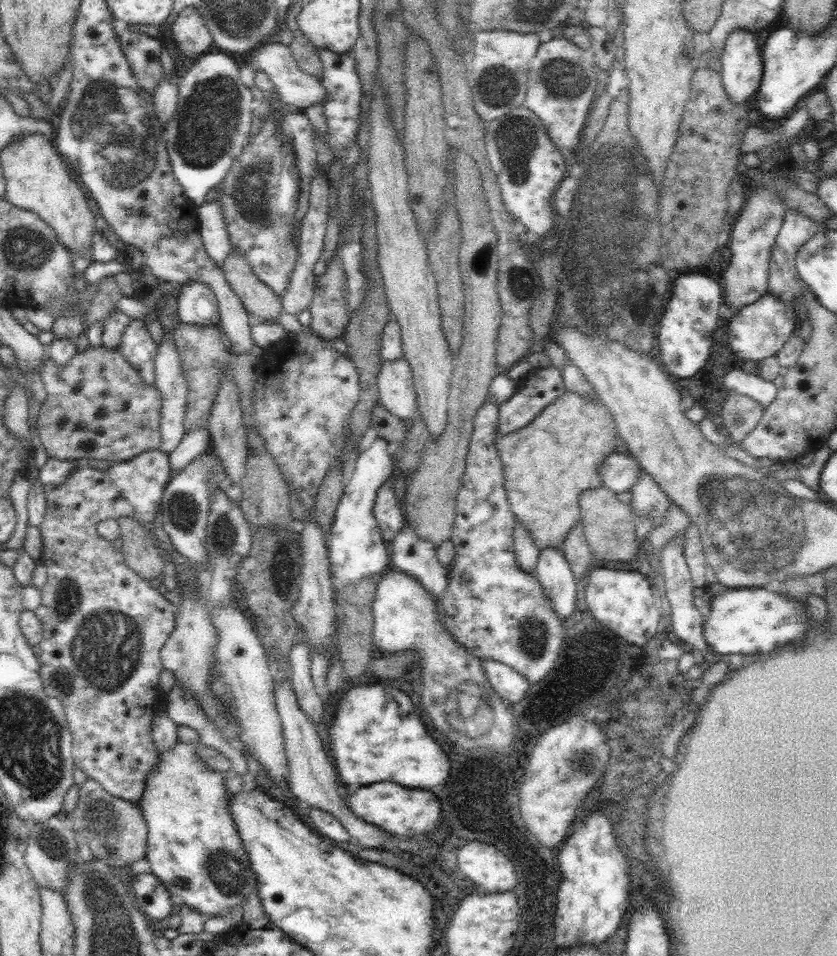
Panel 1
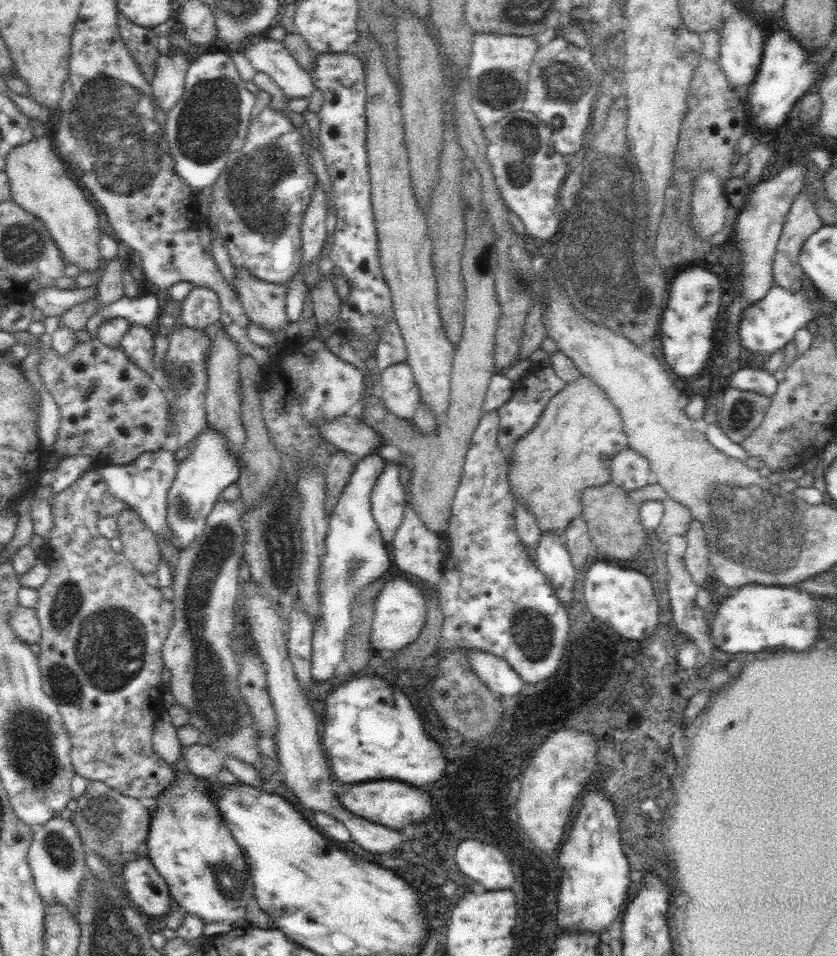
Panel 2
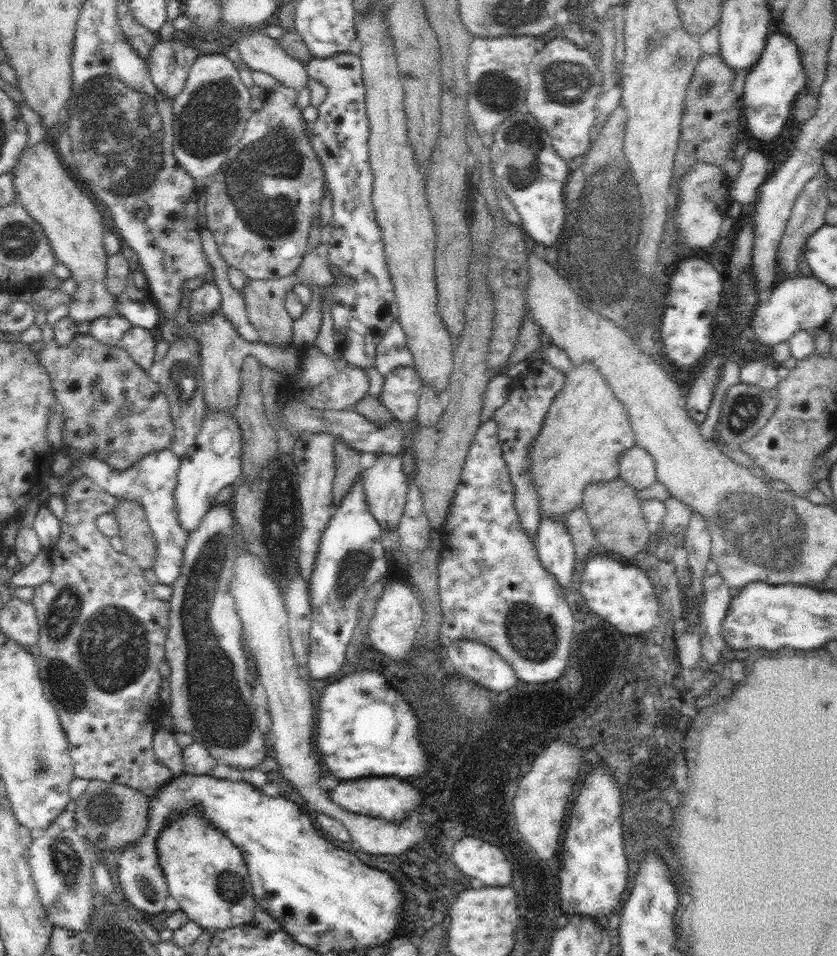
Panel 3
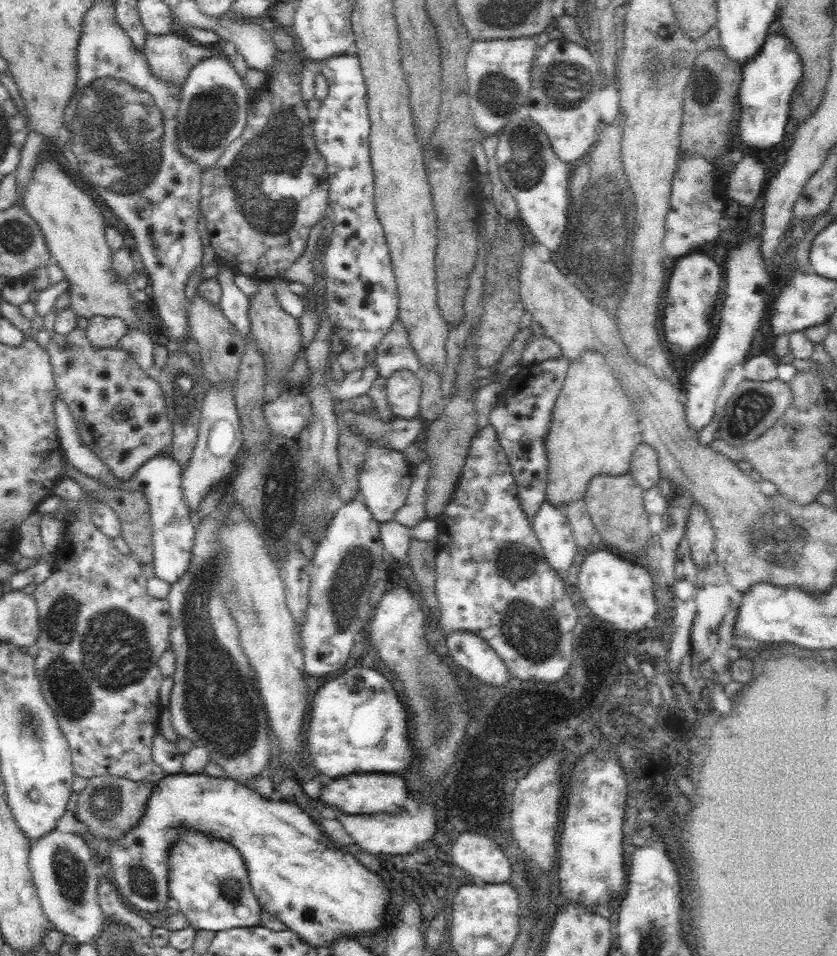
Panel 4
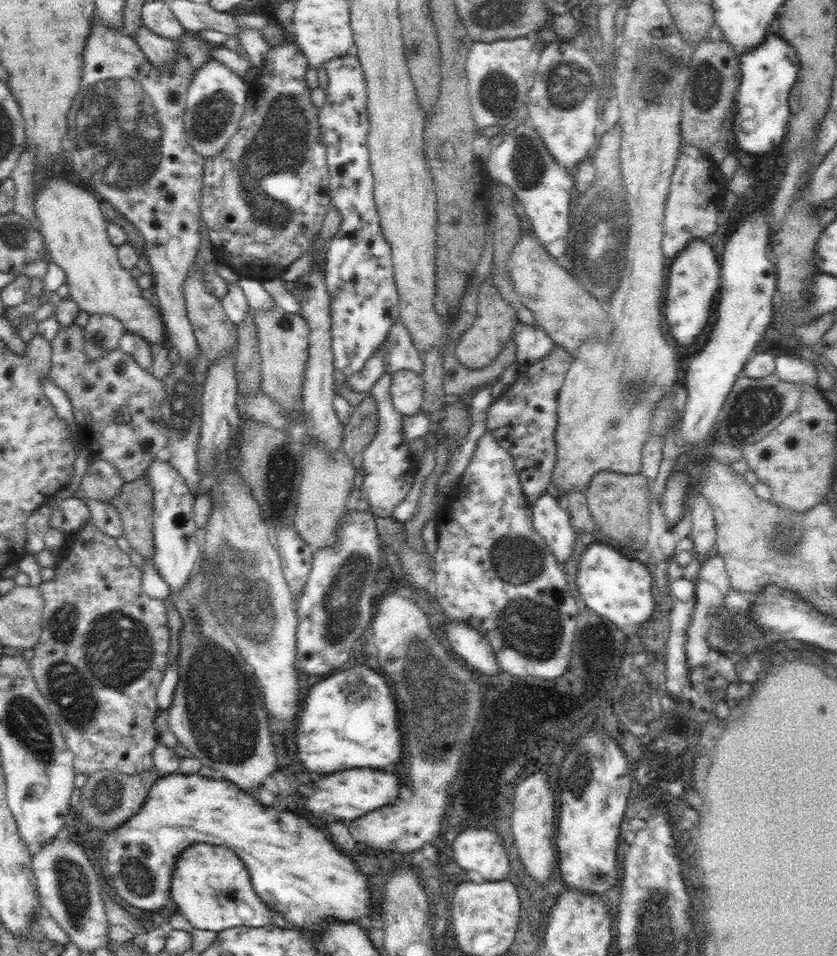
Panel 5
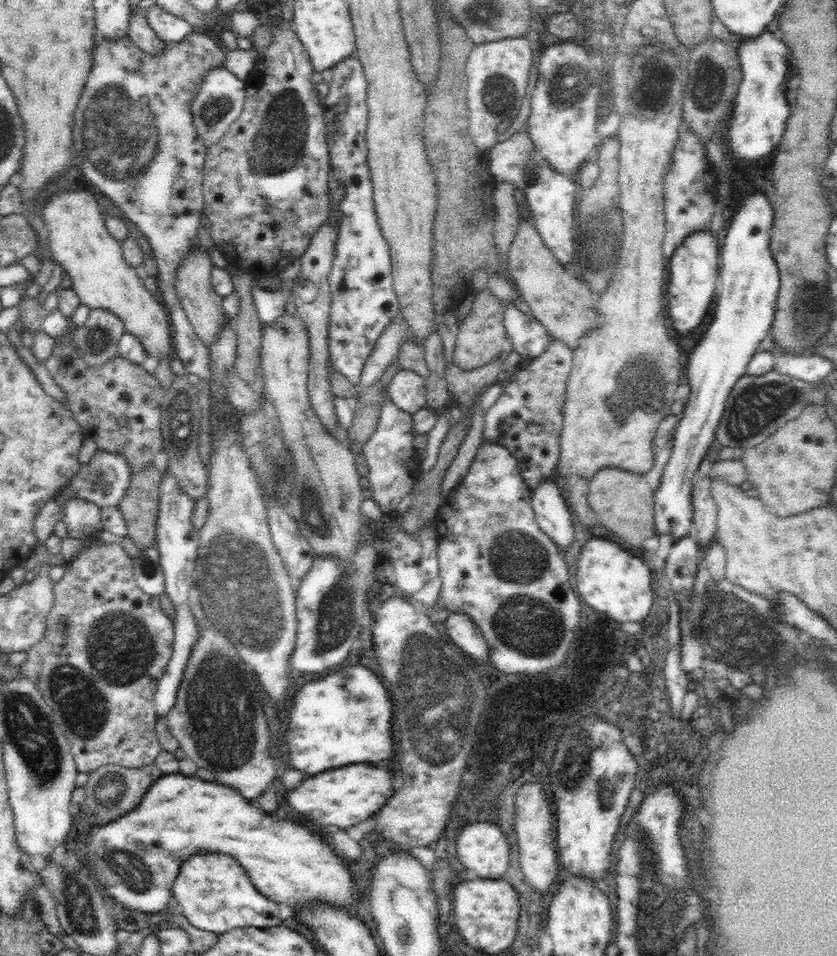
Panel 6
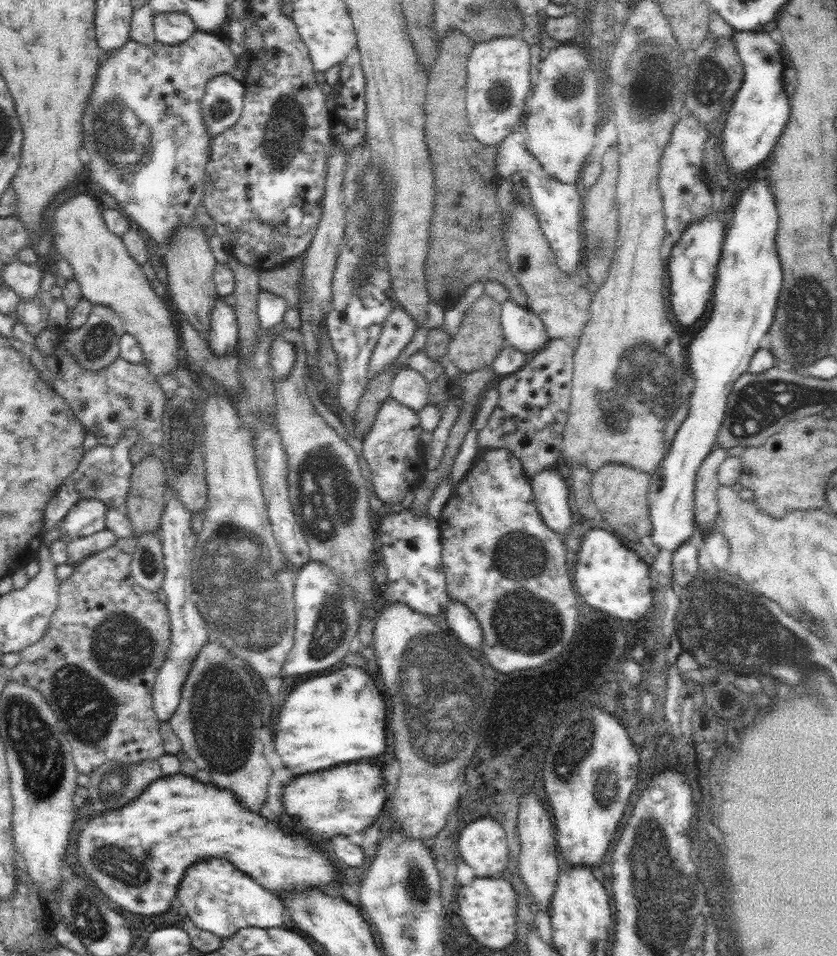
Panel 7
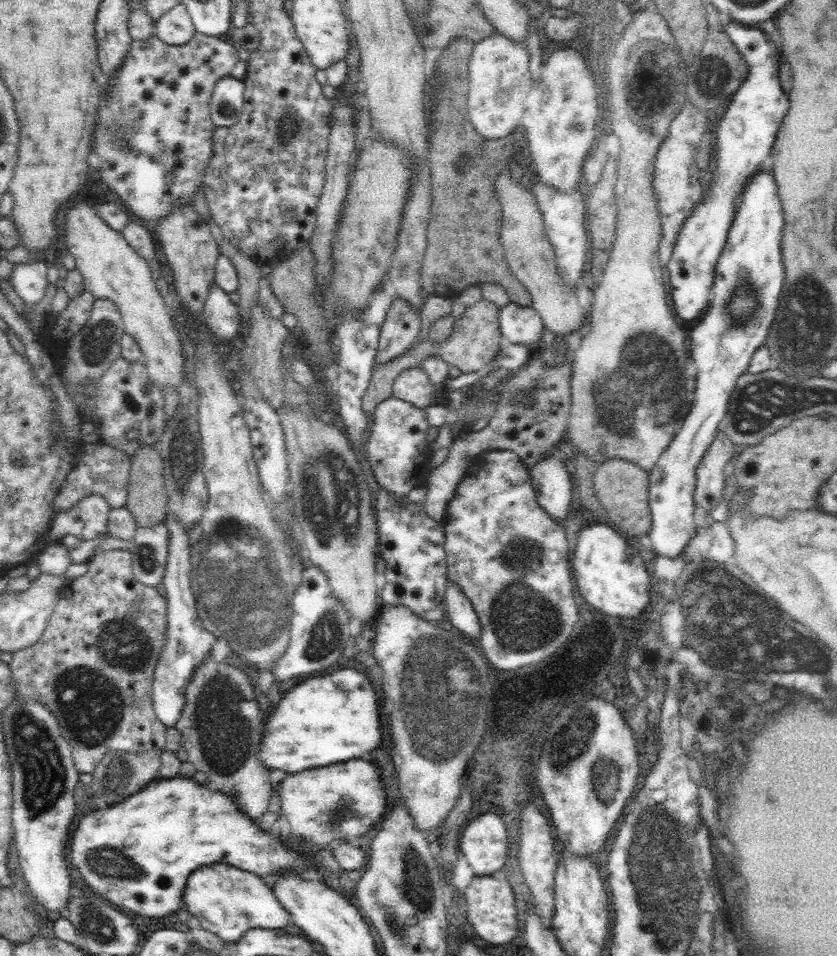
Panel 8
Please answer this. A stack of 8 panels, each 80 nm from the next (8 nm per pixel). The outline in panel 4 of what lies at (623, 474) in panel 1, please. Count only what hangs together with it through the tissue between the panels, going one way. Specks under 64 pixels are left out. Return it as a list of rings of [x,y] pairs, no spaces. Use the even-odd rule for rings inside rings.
[[[640,443],[630,459],[629,473],[644,491],[652,488],[661,478],[658,453],[649,444]]]

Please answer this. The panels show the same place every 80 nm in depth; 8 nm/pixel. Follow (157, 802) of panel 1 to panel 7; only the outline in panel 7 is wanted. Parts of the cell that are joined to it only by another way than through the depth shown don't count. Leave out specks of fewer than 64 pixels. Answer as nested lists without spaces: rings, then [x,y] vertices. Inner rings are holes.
[[[210,858],[191,864],[178,885],[177,897],[181,909],[186,910],[198,928],[209,930],[221,939],[232,936],[241,928],[274,928],[284,922],[282,898],[260,886],[252,876],[226,859]]]

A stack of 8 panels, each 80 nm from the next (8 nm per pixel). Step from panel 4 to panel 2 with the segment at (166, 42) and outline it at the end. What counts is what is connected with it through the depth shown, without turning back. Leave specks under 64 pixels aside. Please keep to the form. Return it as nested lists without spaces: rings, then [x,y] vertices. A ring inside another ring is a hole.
[[[172,48],[169,55],[160,54],[157,60],[157,71],[151,87],[158,109],[164,110],[166,116],[184,94],[186,65],[190,64],[185,58],[182,52]]]

